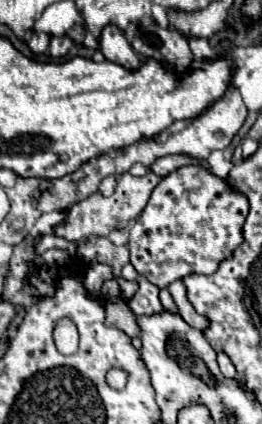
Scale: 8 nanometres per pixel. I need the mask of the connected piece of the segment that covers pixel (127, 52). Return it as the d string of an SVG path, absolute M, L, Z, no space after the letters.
M107 26L107 28L103 28L101 38L99 38L99 46L101 46L103 56L105 56L109 62L121 64L121 66L127 68L127 70L137 70L137 68L141 66L139 56L135 56L131 44L127 42L125 34L123 34L117 26Z

